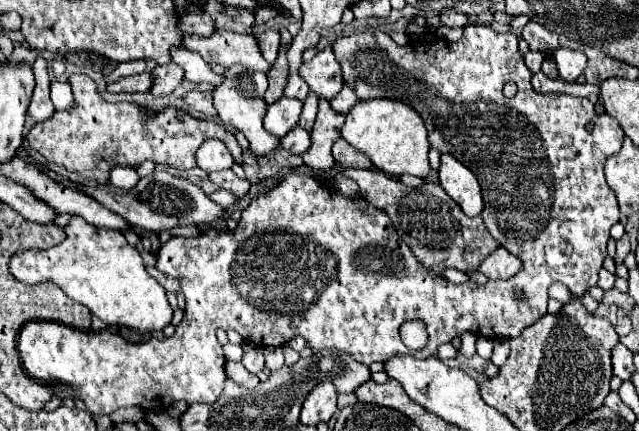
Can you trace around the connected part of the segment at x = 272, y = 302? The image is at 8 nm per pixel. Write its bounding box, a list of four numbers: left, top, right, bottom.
[17,25,623,415]

